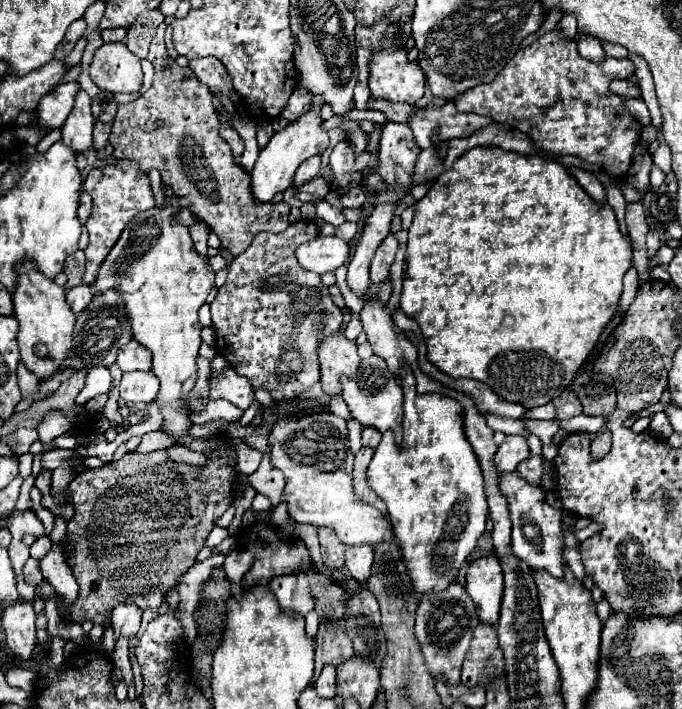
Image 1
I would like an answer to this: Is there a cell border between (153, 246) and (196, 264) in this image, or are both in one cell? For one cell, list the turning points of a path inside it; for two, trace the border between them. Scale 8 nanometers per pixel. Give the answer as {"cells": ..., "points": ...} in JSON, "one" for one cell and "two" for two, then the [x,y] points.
{"cells":"one","points":[[187,264]]}

